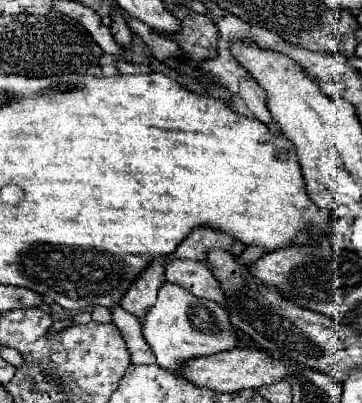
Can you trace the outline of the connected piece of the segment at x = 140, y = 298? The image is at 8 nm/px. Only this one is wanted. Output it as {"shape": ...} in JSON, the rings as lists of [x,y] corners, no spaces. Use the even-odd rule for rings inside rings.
{"shape":[[[151,260],[151,264],[141,272],[141,276],[135,278],[135,284],[131,284],[131,288],[125,292],[121,306],[141,320],[147,308],[155,304],[157,290],[163,284],[163,280],[165,280],[163,262]]]}

